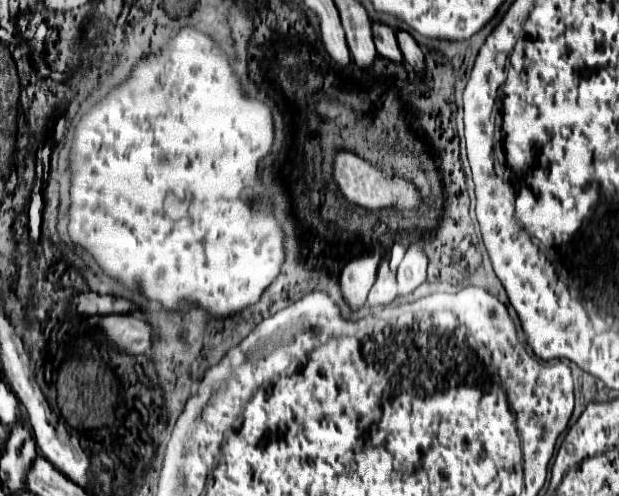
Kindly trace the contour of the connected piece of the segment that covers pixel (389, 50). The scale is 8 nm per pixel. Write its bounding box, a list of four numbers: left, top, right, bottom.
[372,21,402,63]

